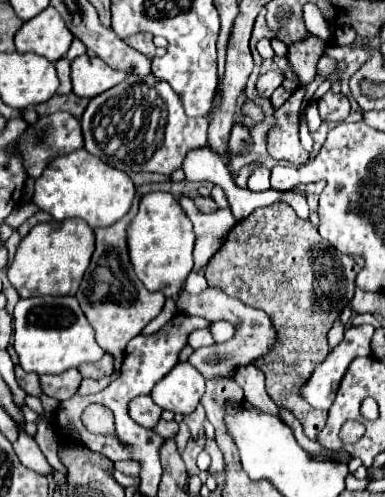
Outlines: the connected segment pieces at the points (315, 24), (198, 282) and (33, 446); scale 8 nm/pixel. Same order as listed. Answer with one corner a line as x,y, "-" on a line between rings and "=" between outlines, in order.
307,3
307,5
303,7
303,11
305,11
305,15
303,15
303,17
305,17
305,25
307,25
309,33
329,43
329,41
331,41
331,37
333,37
333,27
325,23
325,19
323,19
321,11
319,11
313,3
=
199,269
199,271
191,271
189,277
187,277
187,283
185,283
185,291
195,295
195,293
201,293
203,287
207,287
207,279
205,279
205,269
=
19,433
19,439
13,443
13,449
19,457
19,461
27,467
27,469
33,469
41,475
47,475
47,477
53,477
55,469
47,463
47,459
43,457
39,445
35,443
33,437
25,435
25,433

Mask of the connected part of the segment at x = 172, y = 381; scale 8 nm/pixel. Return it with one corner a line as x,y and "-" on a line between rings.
177,363
151,391
153,401
173,413
193,413
205,391
203,375
191,363

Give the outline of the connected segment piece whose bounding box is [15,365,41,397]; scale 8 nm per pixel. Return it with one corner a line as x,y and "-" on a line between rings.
17,365
17,367
15,367
15,375
17,375
17,383
21,385
23,391
27,391
29,395
35,395
35,397
41,395
39,375
37,375
37,373
27,373
27,371
23,371
23,369

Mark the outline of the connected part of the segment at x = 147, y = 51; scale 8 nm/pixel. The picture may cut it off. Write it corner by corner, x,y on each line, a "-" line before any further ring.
137,33
137,35
131,35
131,37
127,37
125,43
131,45
133,49
141,51
143,55
151,57
151,59
155,57
155,45
153,45
153,35
151,35
151,33

